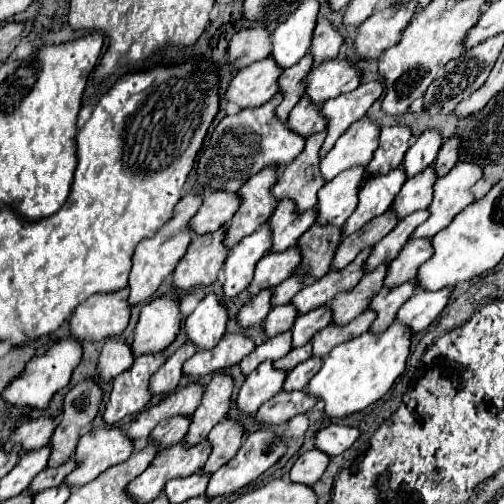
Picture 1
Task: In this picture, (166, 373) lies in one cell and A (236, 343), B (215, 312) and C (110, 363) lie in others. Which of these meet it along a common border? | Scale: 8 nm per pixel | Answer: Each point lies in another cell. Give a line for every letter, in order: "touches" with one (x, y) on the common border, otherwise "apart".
A: touches (186, 361)
B: touches (193, 344)
C: apart

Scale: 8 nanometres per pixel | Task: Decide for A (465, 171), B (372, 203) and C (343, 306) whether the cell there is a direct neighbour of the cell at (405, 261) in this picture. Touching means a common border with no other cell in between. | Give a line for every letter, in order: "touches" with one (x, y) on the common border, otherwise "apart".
A: touches (419, 238)
B: apart
C: touches (384, 276)

